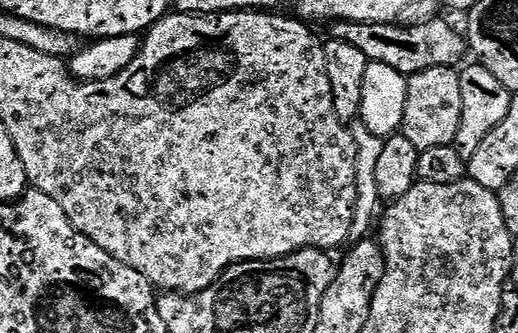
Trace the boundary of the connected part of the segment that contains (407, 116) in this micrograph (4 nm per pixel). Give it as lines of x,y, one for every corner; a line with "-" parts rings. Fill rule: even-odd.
434,66
430,70
422,70
418,74
407,77
406,110
402,114
400,127
402,135
410,138
410,142
421,152
431,150
434,146
455,145
458,126
462,122
462,82
460,72
455,67

